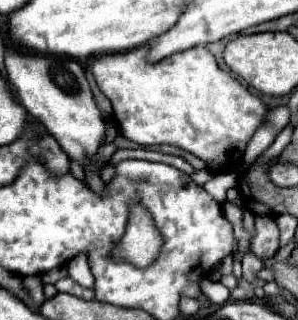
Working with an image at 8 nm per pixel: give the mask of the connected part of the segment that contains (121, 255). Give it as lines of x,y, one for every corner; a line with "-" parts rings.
136,205
130,211
124,239
116,245
114,259
124,259
128,263
134,263
136,267
148,267
148,263
156,259
160,243
162,237
154,227
152,217
148,215
148,211
142,211
142,207

